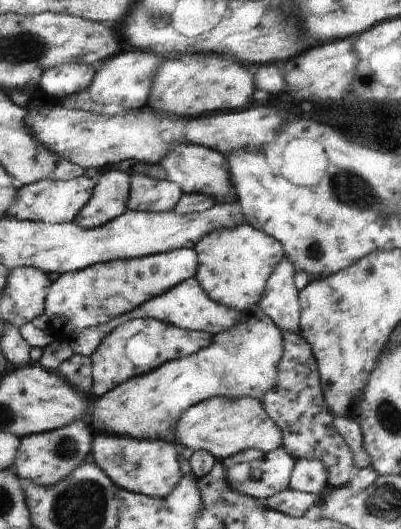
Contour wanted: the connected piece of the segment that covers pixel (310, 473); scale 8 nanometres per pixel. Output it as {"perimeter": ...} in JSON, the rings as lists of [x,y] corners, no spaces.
{"perimeter":[[[316,458],[301,459],[295,462],[291,473],[290,489],[323,496],[329,491],[328,469]]]}

